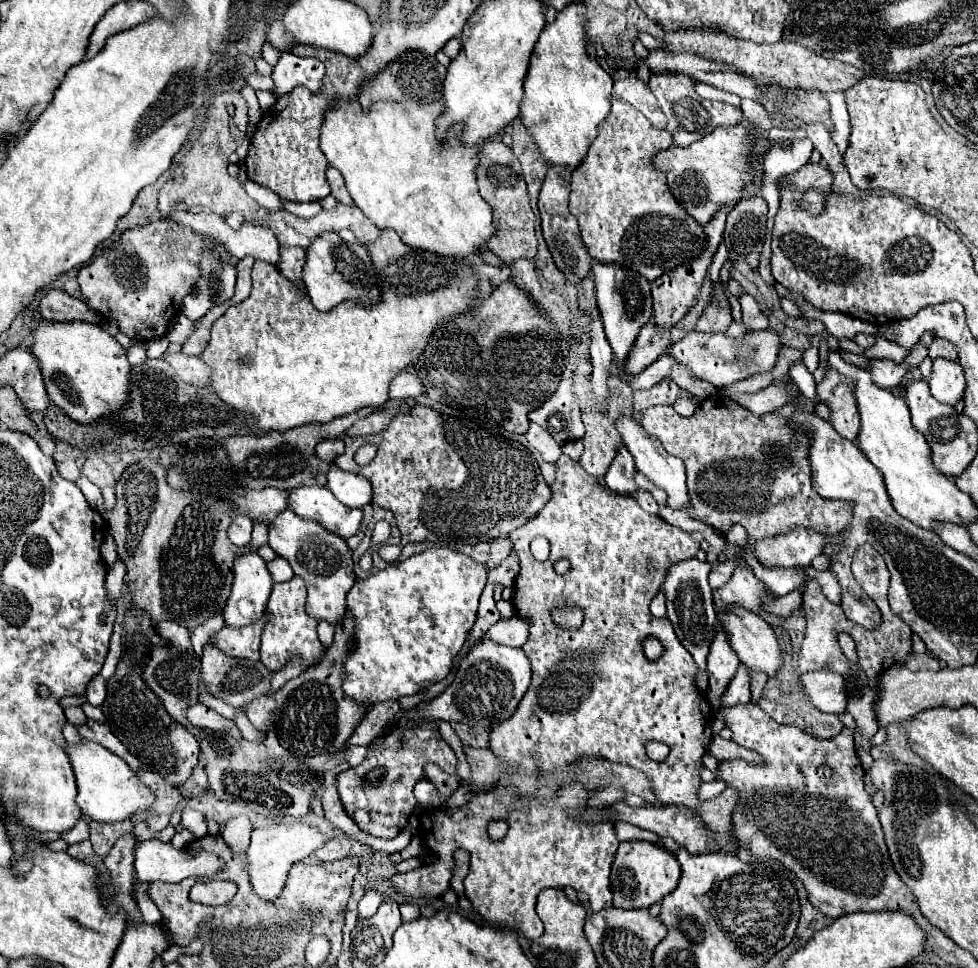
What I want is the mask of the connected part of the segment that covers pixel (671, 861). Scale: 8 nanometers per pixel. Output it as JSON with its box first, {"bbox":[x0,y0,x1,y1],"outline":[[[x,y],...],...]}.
{"bbox":[610,841,680,909],"outline":[[[648,841],[620,843],[610,873],[610,889],[614,895],[612,905],[622,909],[646,909],[656,901],[662,901],[662,897],[676,887],[678,879],[680,865],[670,851],[660,849],[658,845],[652,845]]]}

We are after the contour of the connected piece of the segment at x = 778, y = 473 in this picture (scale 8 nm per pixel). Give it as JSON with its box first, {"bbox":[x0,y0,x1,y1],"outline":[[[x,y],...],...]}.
{"bbox":[642,395,852,541],"outline":[[[724,395],[708,397],[706,401],[702,401],[702,403],[698,405],[698,409],[694,411],[692,417],[682,417],[682,415],[678,415],[672,407],[650,407],[650,409],[646,409],[646,411],[642,413],[642,427],[644,427],[650,435],[654,435],[656,439],[660,439],[662,445],[664,445],[664,449],[666,449],[670,455],[680,457],[680,459],[684,461],[684,465],[686,465],[686,473],[688,473],[688,497],[690,497],[690,509],[692,509],[692,511],[688,513],[690,517],[700,519],[700,521],[712,525],[712,527],[714,527],[716,531],[720,531],[720,533],[726,533],[726,531],[730,531],[730,527],[732,527],[734,523],[740,523],[740,525],[748,531],[748,537],[754,539],[754,541],[764,539],[764,537],[772,537],[772,535],[776,535],[776,533],[786,533],[792,525],[802,525],[802,527],[808,527],[808,529],[816,529],[818,533],[834,535],[838,533],[838,531],[842,531],[842,529],[850,523],[852,519],[852,505],[850,505],[848,501],[824,499],[824,497],[820,497],[820,495],[812,489],[812,485],[810,485],[810,461],[808,461],[810,439],[808,439],[808,435],[806,435],[802,429],[792,429],[790,423],[792,423],[790,419],[784,419],[784,417],[780,417],[780,415],[776,415],[776,413],[754,415],[752,411],[744,409],[742,405],[738,405],[736,401],[732,401],[732,399],[724,397]]]}

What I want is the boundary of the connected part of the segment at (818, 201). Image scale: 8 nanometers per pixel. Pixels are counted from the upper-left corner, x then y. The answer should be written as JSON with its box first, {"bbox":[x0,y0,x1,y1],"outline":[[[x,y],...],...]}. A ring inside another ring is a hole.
{"bbox":[800,189,826,217],"outline":[[[808,189],[804,195],[802,195],[802,199],[800,199],[800,209],[804,209],[804,211],[808,211],[812,217],[816,217],[816,215],[820,215],[822,211],[824,211],[824,203],[826,203],[826,197],[824,197],[824,193],[820,193],[820,191],[816,191],[816,189]]]}

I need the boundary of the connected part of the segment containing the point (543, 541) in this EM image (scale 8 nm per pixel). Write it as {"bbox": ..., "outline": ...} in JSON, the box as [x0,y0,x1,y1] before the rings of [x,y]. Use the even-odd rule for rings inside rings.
{"bbox":[531,537,550,561],"outline":[[[537,537],[531,542],[531,553],[539,561],[546,561],[549,557],[550,545],[546,538]]]}

